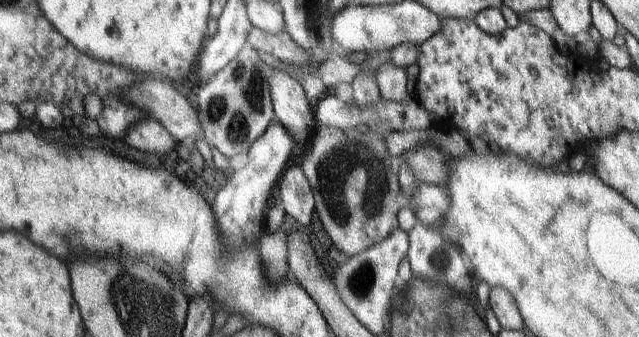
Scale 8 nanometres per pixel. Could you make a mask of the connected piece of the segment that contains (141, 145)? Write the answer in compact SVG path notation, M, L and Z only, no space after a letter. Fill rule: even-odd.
M143 118L125 134L125 142L141 152L169 154L175 148L175 138L156 120Z

